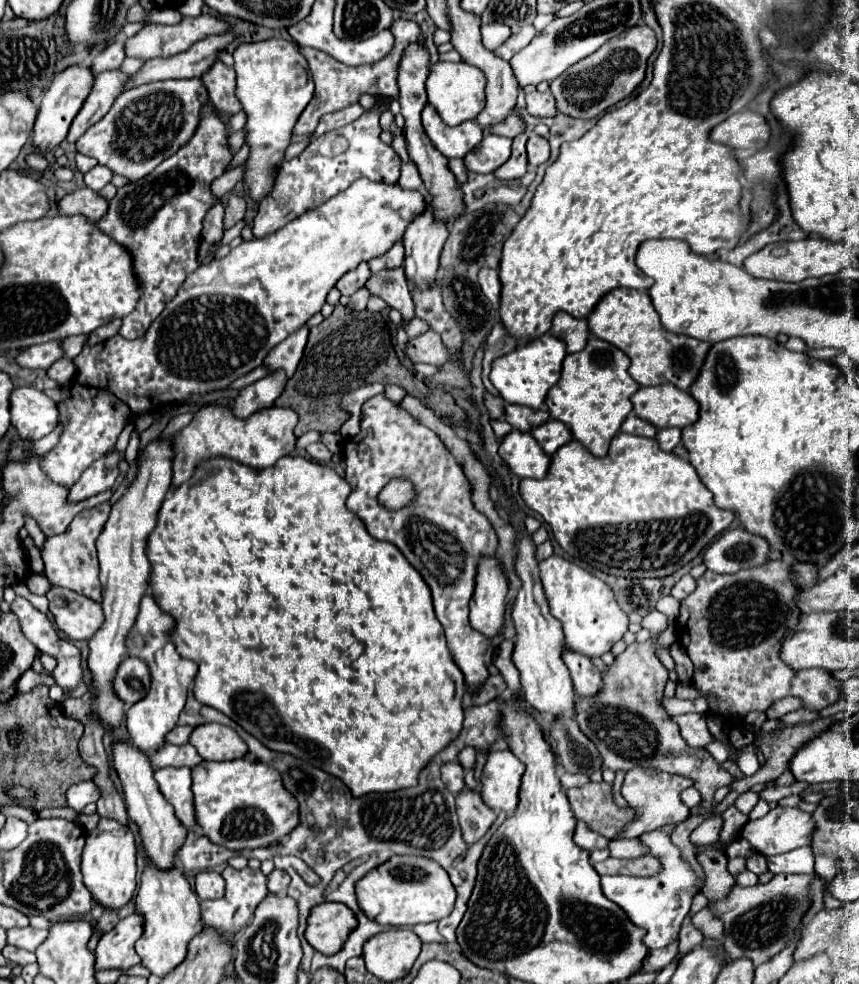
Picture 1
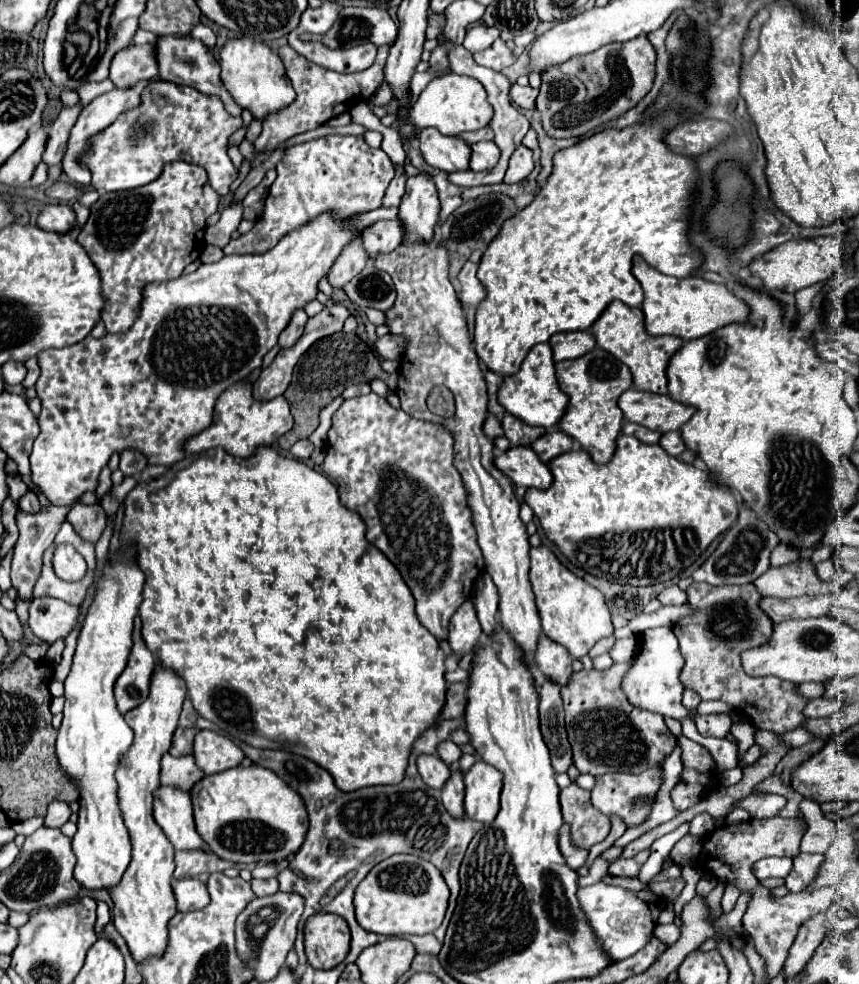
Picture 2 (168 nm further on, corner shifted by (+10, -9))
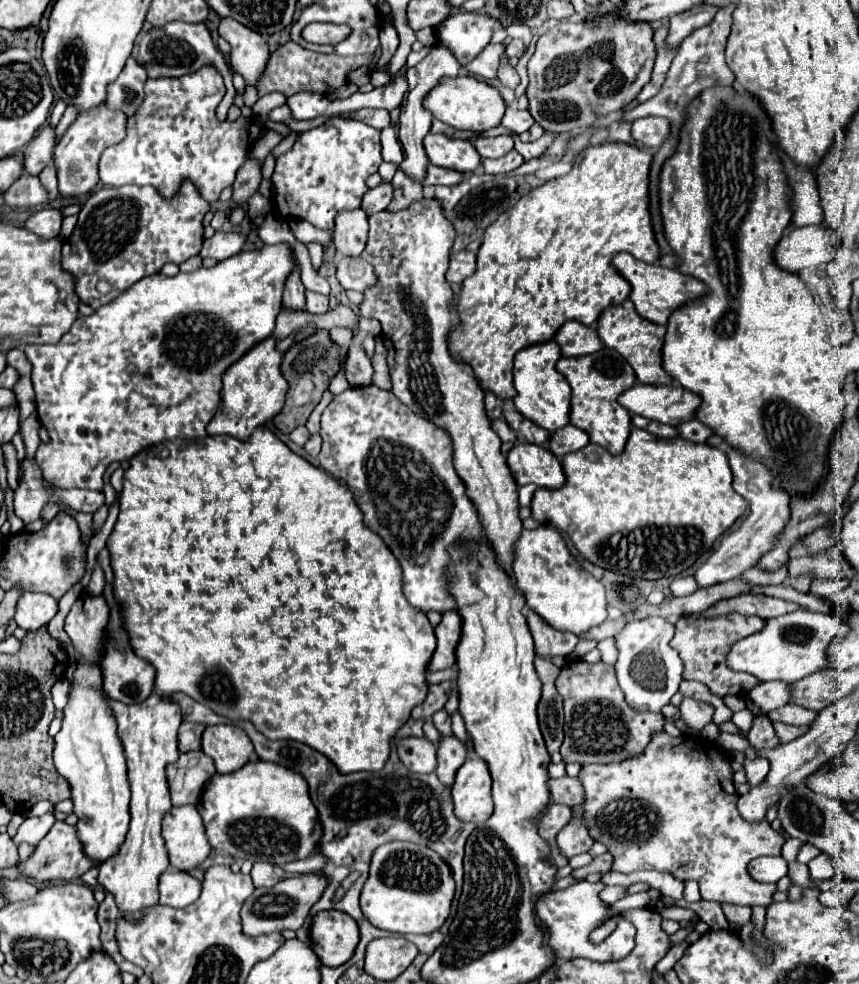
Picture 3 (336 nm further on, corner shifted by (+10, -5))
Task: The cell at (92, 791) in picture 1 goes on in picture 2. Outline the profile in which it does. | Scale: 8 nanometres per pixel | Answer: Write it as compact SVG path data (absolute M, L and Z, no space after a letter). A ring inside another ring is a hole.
M53 801L49 805L49 811L43 819L43 825L45 827L61 827L67 819L69 819L69 805L65 801Z

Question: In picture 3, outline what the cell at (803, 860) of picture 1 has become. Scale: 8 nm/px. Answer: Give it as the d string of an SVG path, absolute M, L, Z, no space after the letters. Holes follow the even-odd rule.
M781 855L757 857L749 863L749 875L761 883L777 883L781 877L787 875L787 861Z

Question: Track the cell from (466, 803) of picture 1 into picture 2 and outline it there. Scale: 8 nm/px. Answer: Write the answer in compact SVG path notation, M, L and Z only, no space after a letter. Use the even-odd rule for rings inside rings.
M451 765L451 777L443 785L443 805L453 817L463 817L463 773Z

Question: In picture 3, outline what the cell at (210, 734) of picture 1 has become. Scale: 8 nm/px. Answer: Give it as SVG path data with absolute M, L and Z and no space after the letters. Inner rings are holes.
M209 725L203 733L201 749L215 761L217 773L241 769L249 761L249 753L253 753L249 737L233 725Z

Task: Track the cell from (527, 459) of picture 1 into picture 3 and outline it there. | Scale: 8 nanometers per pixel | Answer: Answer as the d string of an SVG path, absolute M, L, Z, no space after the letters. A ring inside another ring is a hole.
M517 443L507 455L507 465L517 485L533 483L537 487L557 489L565 483L559 459L543 445Z

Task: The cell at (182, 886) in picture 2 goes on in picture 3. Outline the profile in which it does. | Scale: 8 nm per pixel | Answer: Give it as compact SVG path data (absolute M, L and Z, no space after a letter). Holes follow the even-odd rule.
M167 869L159 877L159 903L169 907L189 907L201 895L201 883L177 869Z

